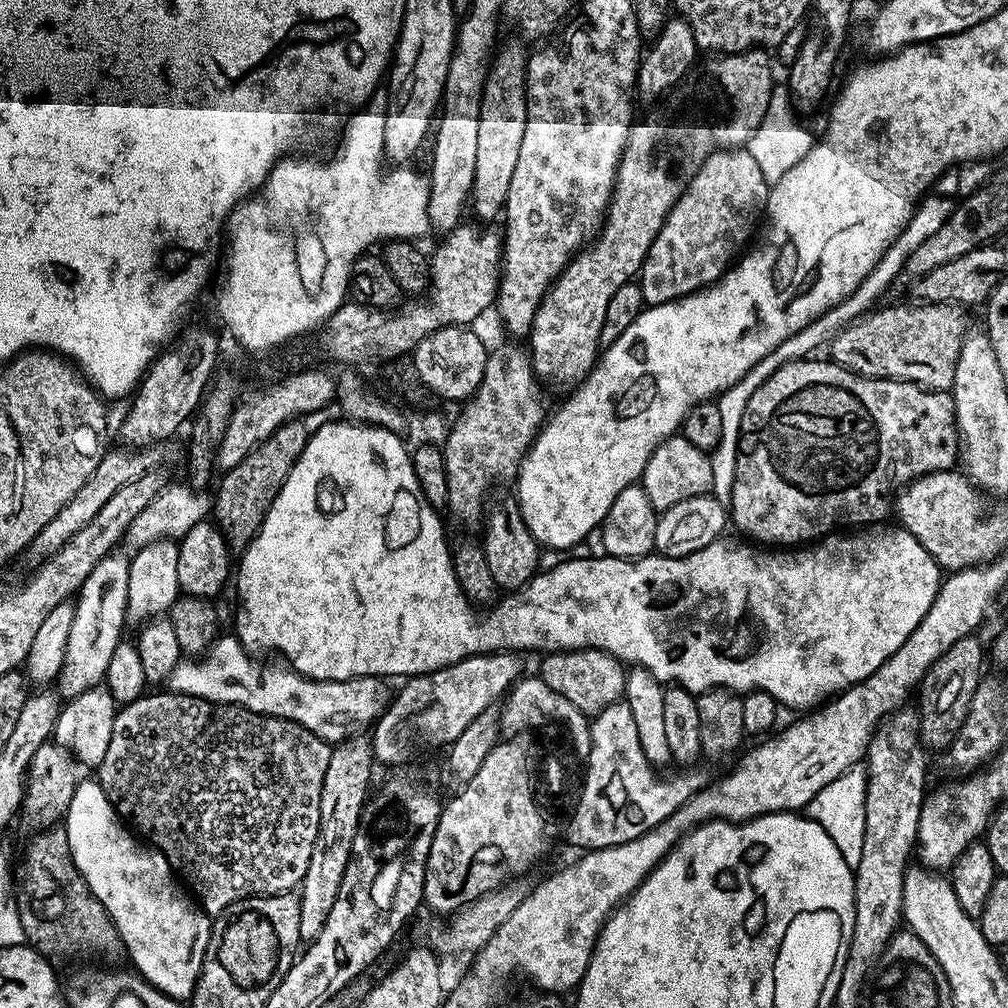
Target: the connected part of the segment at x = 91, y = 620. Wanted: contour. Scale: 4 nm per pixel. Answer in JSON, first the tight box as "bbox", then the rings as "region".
{"bbox":[58,554,130,698],"region":[[[109,554],[101,558],[94,570],[86,574],[86,582],[82,582],[80,591],[75,593],[74,623],[70,626],[70,638],[66,638],[66,658],[58,677],[61,697],[71,698],[97,687],[105,679],[115,647],[125,635],[130,590],[129,557],[116,555]]]}

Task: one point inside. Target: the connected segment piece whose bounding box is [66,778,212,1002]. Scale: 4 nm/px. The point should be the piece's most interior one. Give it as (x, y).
(165, 932)

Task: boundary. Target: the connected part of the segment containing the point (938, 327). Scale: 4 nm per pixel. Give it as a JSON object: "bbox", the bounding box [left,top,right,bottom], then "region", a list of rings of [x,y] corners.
{"bbox":[830,303,966,390],"region":[[[911,303],[900,304],[897,308],[884,308],[881,312],[872,310],[846,325],[830,343],[831,359],[860,376],[871,376],[878,380],[905,380],[929,390],[951,389],[960,347],[966,335],[965,309],[955,304]]]}

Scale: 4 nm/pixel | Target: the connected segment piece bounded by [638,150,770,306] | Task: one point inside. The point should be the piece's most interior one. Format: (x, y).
(705, 232)

